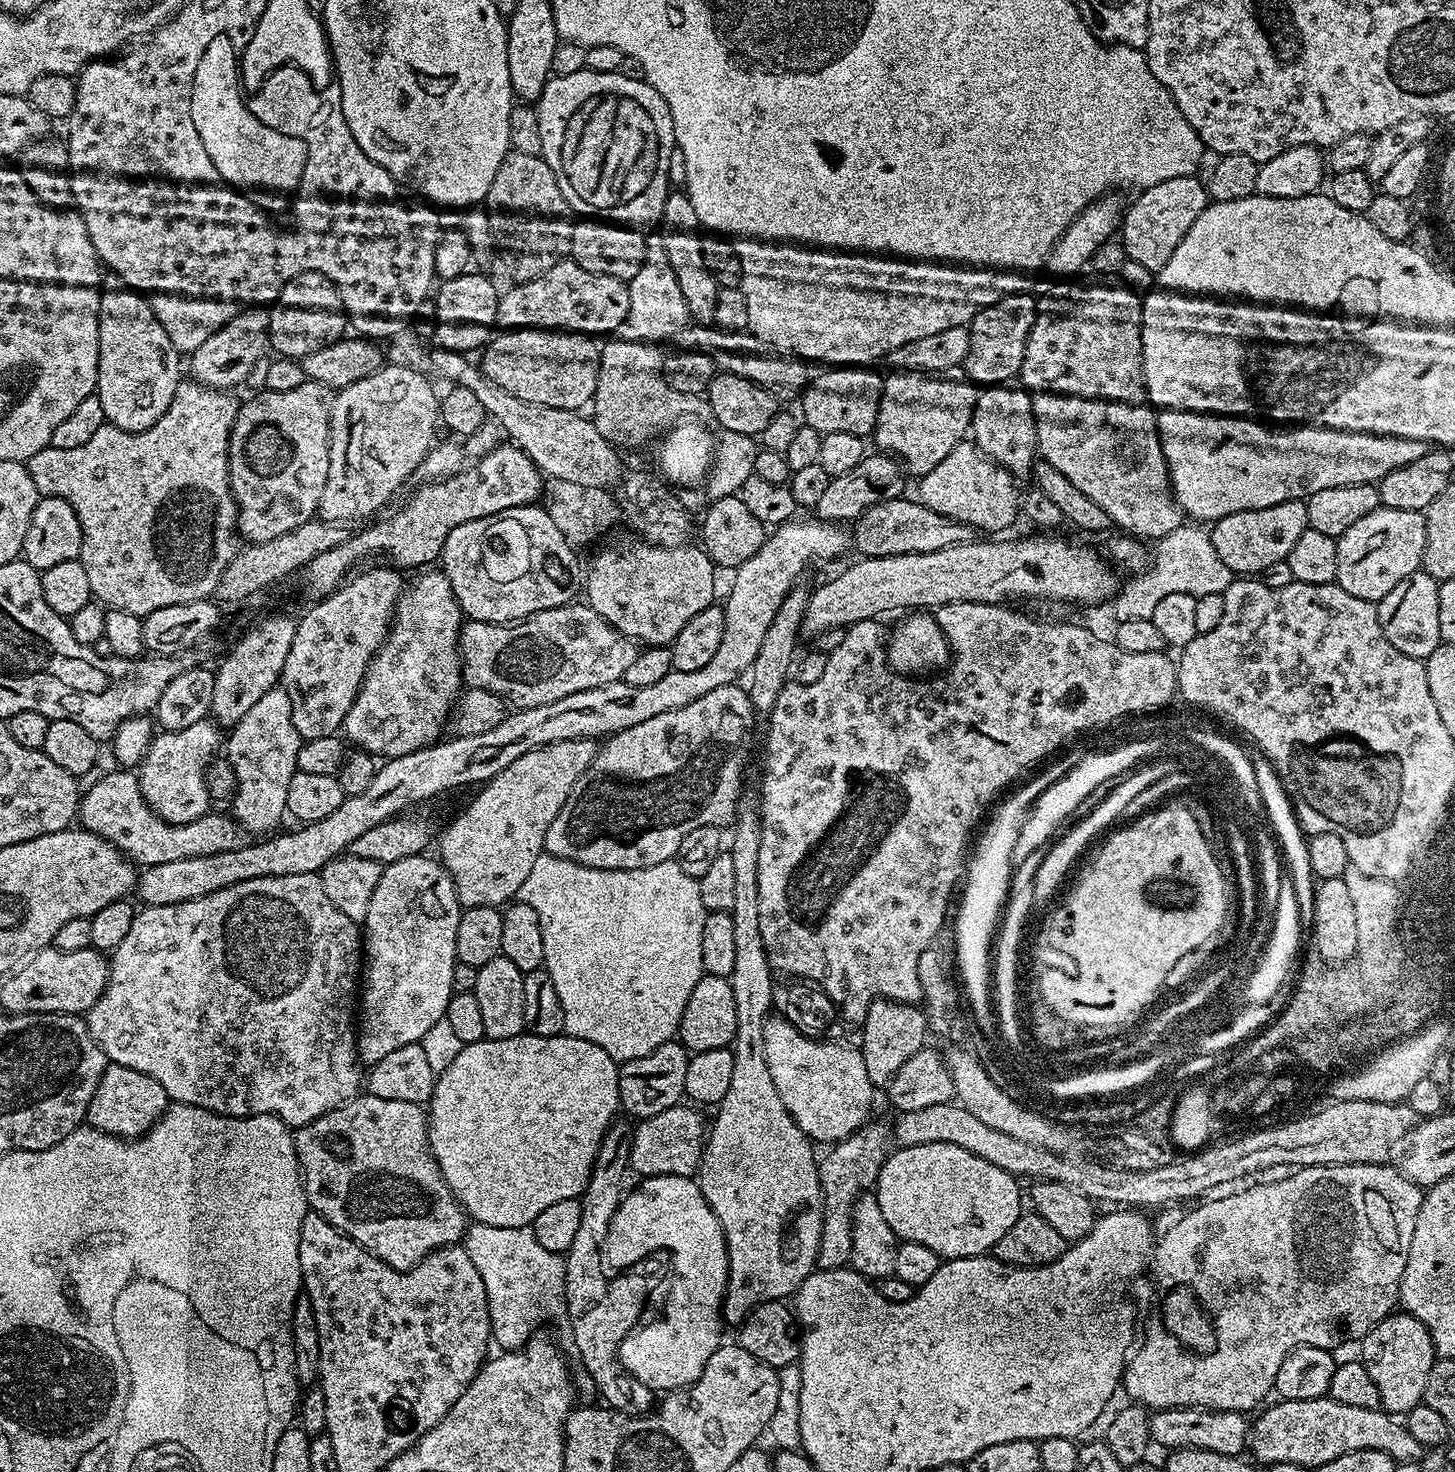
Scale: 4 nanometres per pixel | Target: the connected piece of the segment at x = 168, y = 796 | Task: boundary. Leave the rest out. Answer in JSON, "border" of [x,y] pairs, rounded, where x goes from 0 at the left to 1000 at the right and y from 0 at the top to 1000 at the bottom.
{"border":[[[145,488],[133,490],[133,493],[128,493],[128,496],[122,497],[111,497],[105,499],[104,505],[102,506],[102,512],[96,518],[95,529],[96,536],[100,545],[104,548],[104,552],[110,554],[115,560],[130,560],[136,556],[144,554],[143,539],[144,542],[144,528],[142,526],[140,518],[148,511],[148,507],[152,507],[153,497]]]}

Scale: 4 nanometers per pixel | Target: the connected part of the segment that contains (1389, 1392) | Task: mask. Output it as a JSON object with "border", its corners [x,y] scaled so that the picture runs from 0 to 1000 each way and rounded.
{"border":[[[967,893],[954,894],[937,908],[933,915],[933,923],[947,943],[947,954],[951,959],[955,961],[966,961],[978,952],[980,936],[983,936],[983,931],[988,922],[980,901],[977,901],[975,895]]]}

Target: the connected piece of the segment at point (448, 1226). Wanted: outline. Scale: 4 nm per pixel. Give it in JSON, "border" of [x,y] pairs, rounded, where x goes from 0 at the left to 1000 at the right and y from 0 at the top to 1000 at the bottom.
{"border":[[[245,743],[232,753],[227,753],[224,757],[221,757],[203,767],[203,786],[206,790],[206,795],[209,800],[209,810],[212,815],[212,821],[223,826],[233,837],[237,837],[243,844],[248,845],[252,850],[256,851],[260,856],[264,856],[269,861],[280,863],[291,856],[298,848],[307,848],[313,846],[320,842],[320,824],[316,817],[311,813],[311,809],[308,808],[307,803],[302,798],[302,793],[297,785],[297,781],[294,779],[294,763],[291,752],[285,749],[271,749],[265,746]]]}

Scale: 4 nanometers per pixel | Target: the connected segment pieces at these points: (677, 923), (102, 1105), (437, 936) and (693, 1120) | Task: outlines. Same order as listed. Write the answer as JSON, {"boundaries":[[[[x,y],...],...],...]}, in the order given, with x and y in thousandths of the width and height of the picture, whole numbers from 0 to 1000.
{"boundaries":[[[[373,580],[370,586],[367,586],[367,589],[364,590],[362,599],[359,599],[356,611],[358,614],[364,615],[367,621],[370,621],[370,626],[373,626],[373,658],[381,666],[381,673],[384,673],[384,678],[386,681],[388,690],[388,701],[390,703],[400,705],[403,708],[408,708],[408,711],[414,711],[414,713],[416,713],[419,719],[428,721],[447,716],[467,702],[467,692],[471,686],[471,681],[477,670],[480,670],[482,663],[485,662],[482,656],[482,629],[485,620],[482,615],[480,598],[474,596],[474,594],[469,594],[469,588],[466,588],[464,584],[452,586],[452,588],[444,588],[437,591],[427,591],[427,590],[416,591],[400,588],[394,584]]],[[[75,722],[70,732],[66,736],[65,743],[60,745],[60,763],[69,769],[98,772],[102,766],[109,761],[117,749],[114,740],[100,730],[89,727],[83,723]]],[[[294,580],[276,583],[276,586],[271,586],[262,592],[260,602],[257,602],[257,610],[254,610],[254,618],[252,618],[252,624],[249,626],[249,684],[246,688],[246,720],[248,724],[259,723],[260,720],[265,719],[265,716],[274,713],[274,711],[289,709],[291,706],[293,700],[296,700],[296,697],[298,697],[298,694],[305,692],[307,683],[312,676],[311,671],[312,670],[312,656],[315,654],[313,638],[315,637],[317,619],[318,615],[309,594],[305,590],[304,587],[298,582],[296,584]]],[[[467,749],[460,753],[455,754],[454,757],[441,760],[434,767],[432,789],[434,796],[438,796],[438,800],[478,800],[480,797],[481,787],[484,785],[485,761],[484,764],[478,752],[469,753],[469,751],[470,750]]]]}

